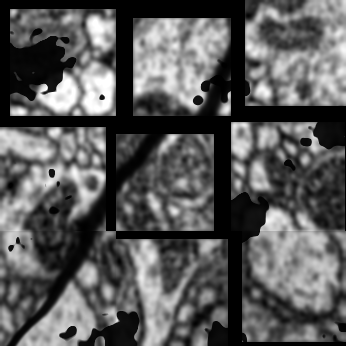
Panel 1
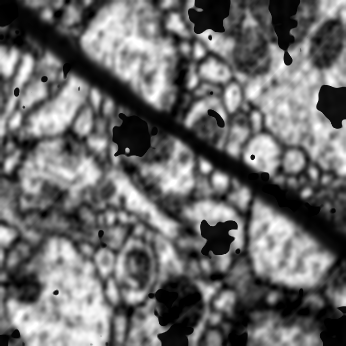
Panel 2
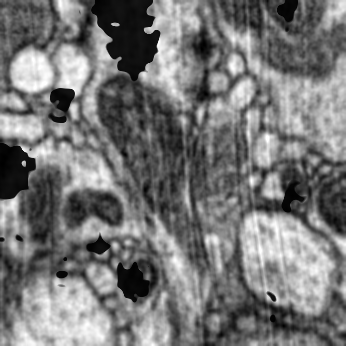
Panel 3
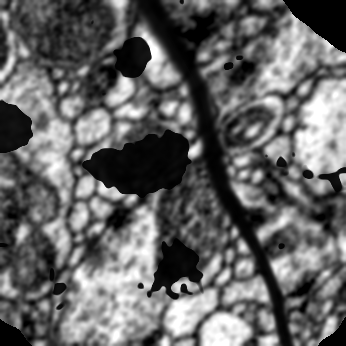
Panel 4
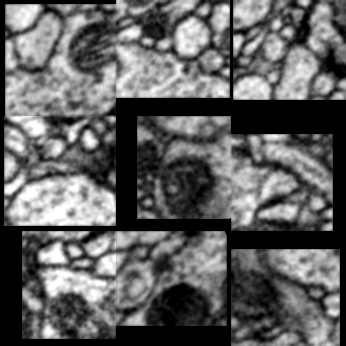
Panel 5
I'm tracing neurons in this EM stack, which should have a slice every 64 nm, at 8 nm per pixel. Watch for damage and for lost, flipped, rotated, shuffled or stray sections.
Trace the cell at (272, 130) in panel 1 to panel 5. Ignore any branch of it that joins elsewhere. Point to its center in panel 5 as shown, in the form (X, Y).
(212, 60)

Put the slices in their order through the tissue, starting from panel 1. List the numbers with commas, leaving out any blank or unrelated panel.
1, 3, 4, 2, 5

